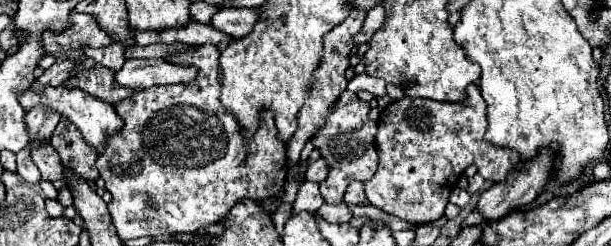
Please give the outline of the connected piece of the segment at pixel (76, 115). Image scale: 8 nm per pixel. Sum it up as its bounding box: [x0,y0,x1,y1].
[20,86,124,154]

